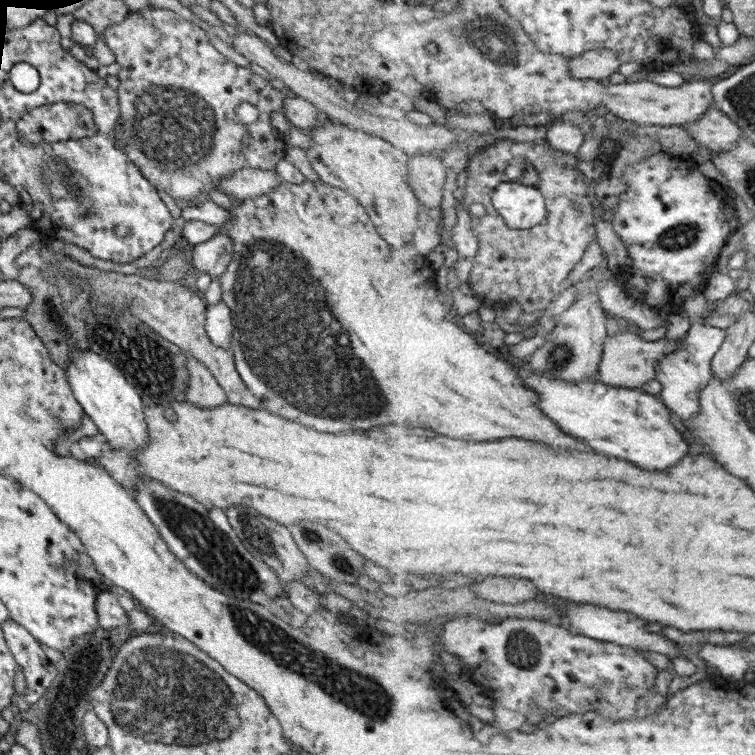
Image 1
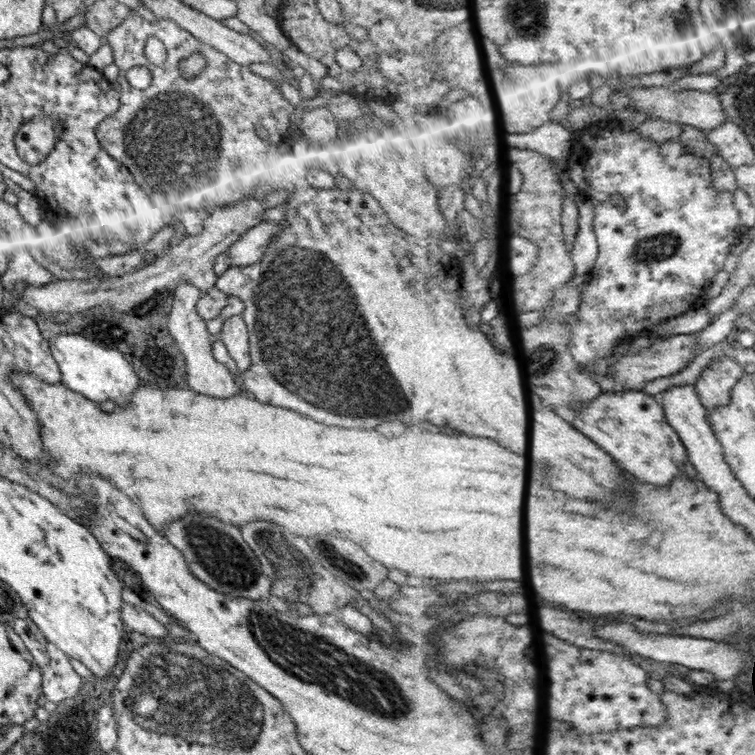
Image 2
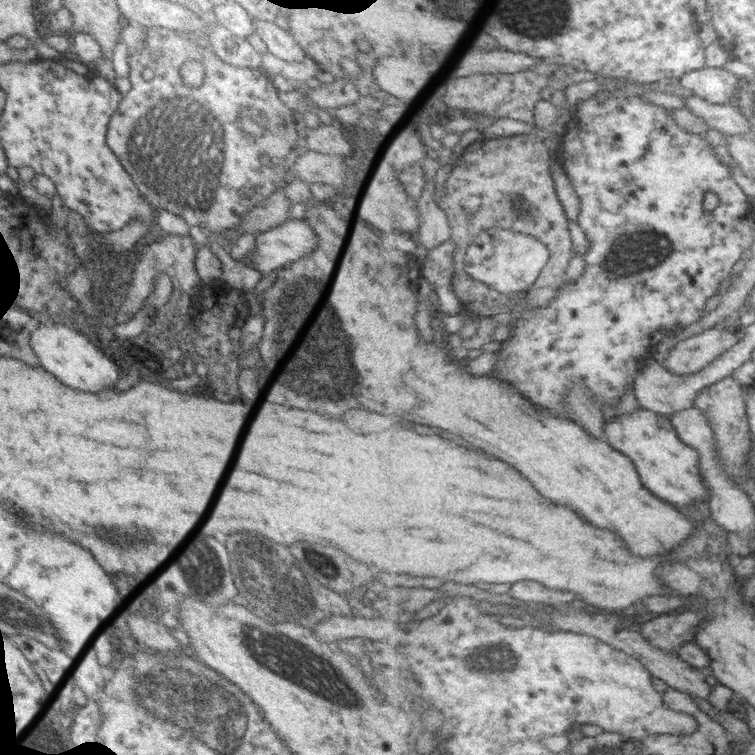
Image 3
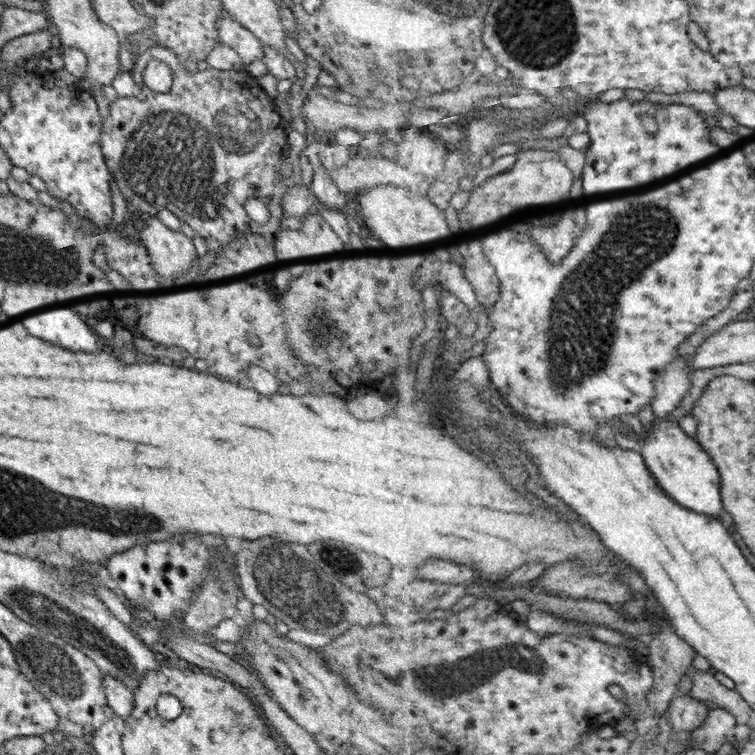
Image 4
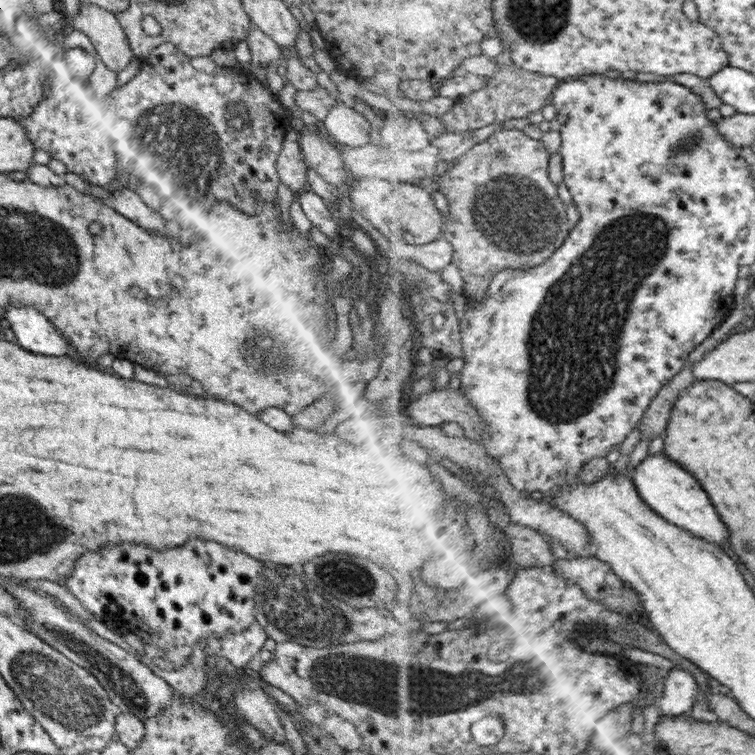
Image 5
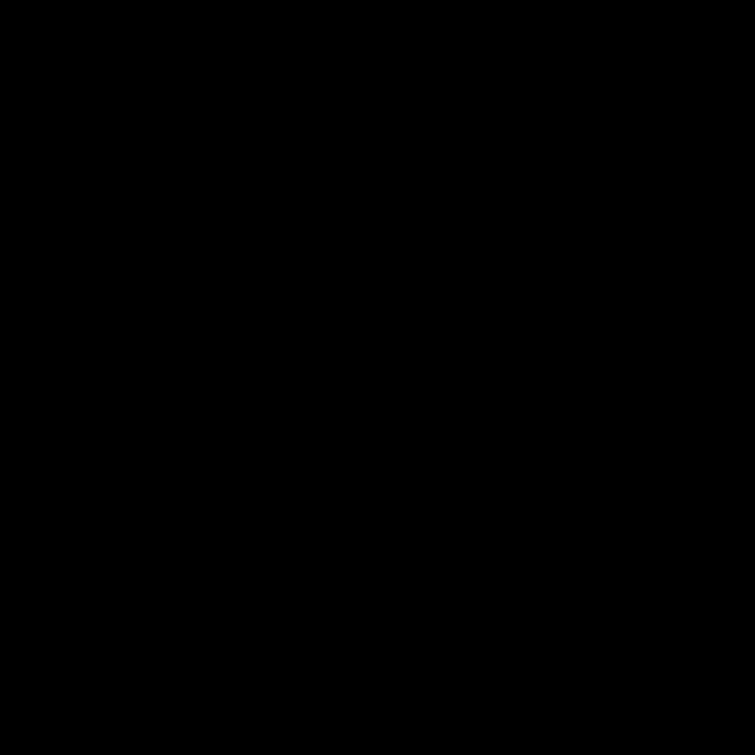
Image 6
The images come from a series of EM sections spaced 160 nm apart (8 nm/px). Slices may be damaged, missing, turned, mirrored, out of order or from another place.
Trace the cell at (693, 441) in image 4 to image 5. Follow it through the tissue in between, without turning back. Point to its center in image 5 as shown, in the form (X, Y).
(678, 497)

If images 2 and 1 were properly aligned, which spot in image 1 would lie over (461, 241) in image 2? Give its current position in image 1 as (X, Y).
(436, 244)

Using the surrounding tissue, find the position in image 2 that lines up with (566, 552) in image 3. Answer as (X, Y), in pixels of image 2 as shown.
(559, 555)

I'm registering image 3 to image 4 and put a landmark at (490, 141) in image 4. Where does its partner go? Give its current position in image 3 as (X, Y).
(459, 116)

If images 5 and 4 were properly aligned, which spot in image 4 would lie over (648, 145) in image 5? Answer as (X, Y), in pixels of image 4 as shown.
(666, 165)

